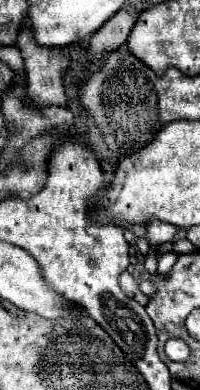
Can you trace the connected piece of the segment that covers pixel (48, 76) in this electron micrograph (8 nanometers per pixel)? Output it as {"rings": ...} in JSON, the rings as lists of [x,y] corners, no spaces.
{"rings":[[[20,32],[18,34],[18,42],[16,46],[22,52],[24,66],[26,66],[28,98],[34,106],[44,108],[44,106],[68,106],[66,100],[66,92],[64,92],[64,84],[62,74],[68,68],[70,58],[66,54],[62,54],[58,48],[42,48],[35,42],[32,32]]]}

